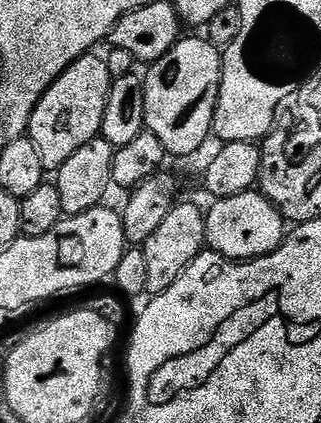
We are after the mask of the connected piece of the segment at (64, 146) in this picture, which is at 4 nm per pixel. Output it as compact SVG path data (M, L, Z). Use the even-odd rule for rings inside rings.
M89 53L74 61L49 85L48 92L38 101L30 117L26 132L27 138L38 149L38 157L42 157L45 172L59 171L63 163L70 161L70 157L82 149L82 145L94 141L100 135L113 78L114 72L96 53Z

